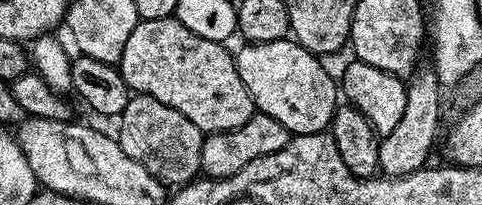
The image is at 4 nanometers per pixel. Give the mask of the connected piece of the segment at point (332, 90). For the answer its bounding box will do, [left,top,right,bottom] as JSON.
[235,37,339,134]

